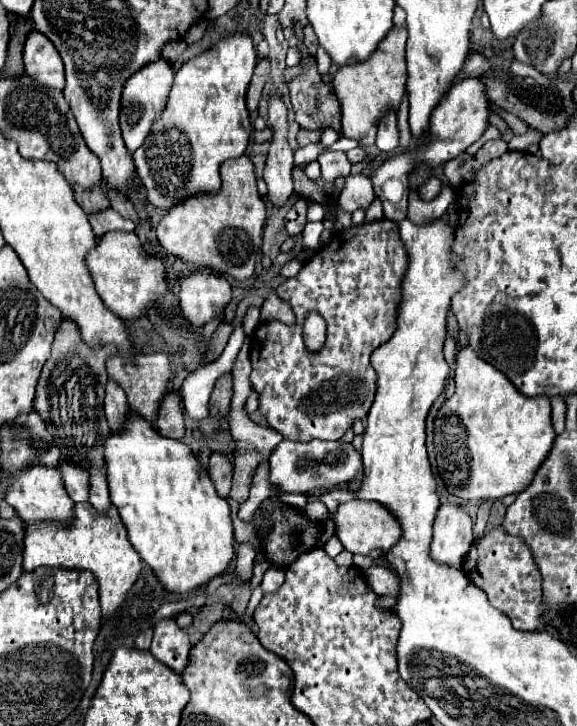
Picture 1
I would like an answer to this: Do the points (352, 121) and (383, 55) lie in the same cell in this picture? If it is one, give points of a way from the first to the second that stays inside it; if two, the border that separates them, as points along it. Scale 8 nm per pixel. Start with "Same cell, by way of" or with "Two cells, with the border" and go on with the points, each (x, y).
Same cell, by way of (378, 84)

